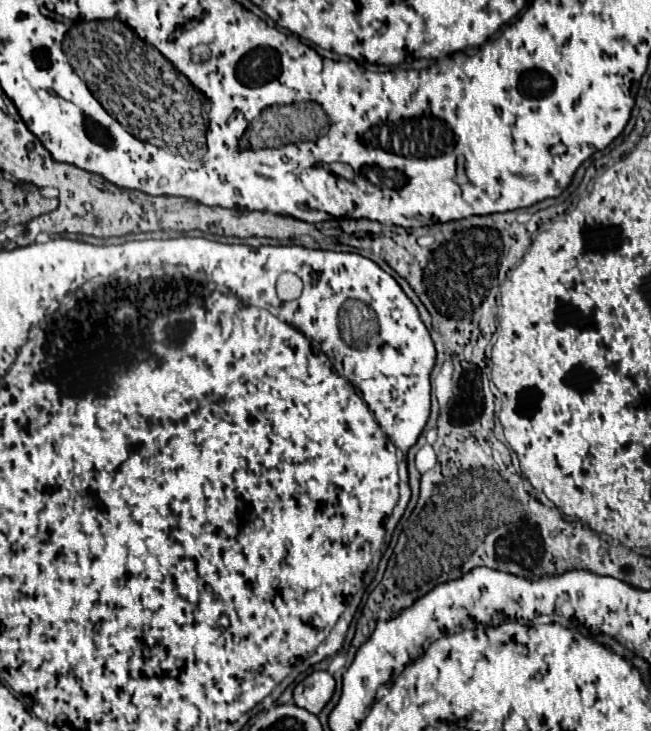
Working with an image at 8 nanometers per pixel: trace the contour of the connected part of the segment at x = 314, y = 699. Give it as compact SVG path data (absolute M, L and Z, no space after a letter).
M312 672L294 688L294 704L318 714L334 692L334 678L328 672Z

